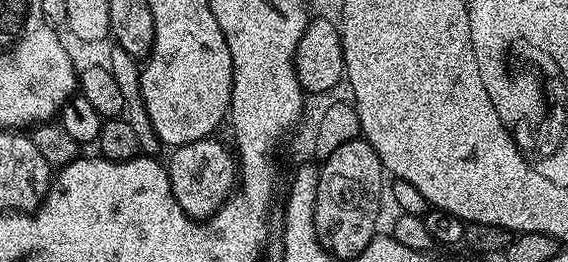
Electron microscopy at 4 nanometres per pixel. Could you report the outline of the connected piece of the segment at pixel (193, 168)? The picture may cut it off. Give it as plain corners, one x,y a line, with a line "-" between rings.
212,137
178,145
170,152
172,155
165,165
176,202
185,214
197,220
205,220
217,213
232,196
237,183
237,162
232,153
217,140

